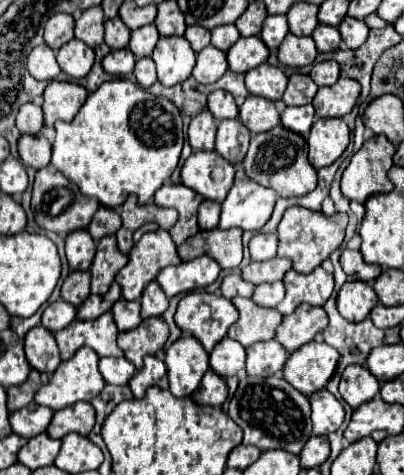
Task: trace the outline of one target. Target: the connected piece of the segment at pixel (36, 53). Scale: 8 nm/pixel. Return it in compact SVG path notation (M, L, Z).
M39 45L35 47L29 57L27 57L27 69L29 73L35 77L35 79L55 79L61 69L59 69L59 63L55 59L55 51L49 47L49 45Z

